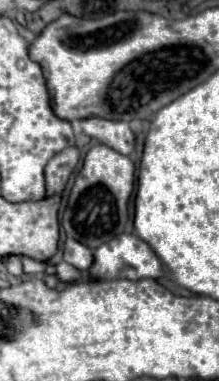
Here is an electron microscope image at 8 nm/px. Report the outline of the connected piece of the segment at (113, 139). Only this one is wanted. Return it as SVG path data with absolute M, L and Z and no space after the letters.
M89 116L79 120L83 132L95 140L99 140L101 144L107 144L111 148L115 148L117 152L129 156L135 148L135 134L129 128L127 122L123 120L105 120L105 118L97 118L97 116Z

